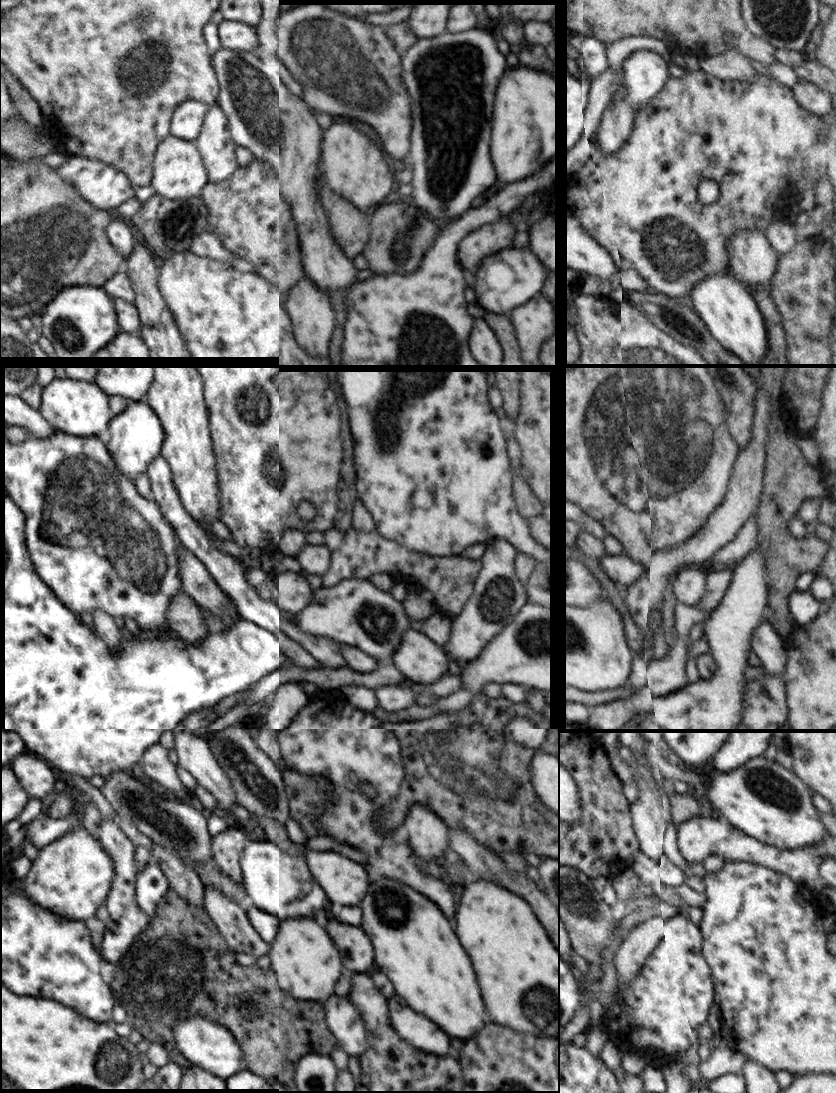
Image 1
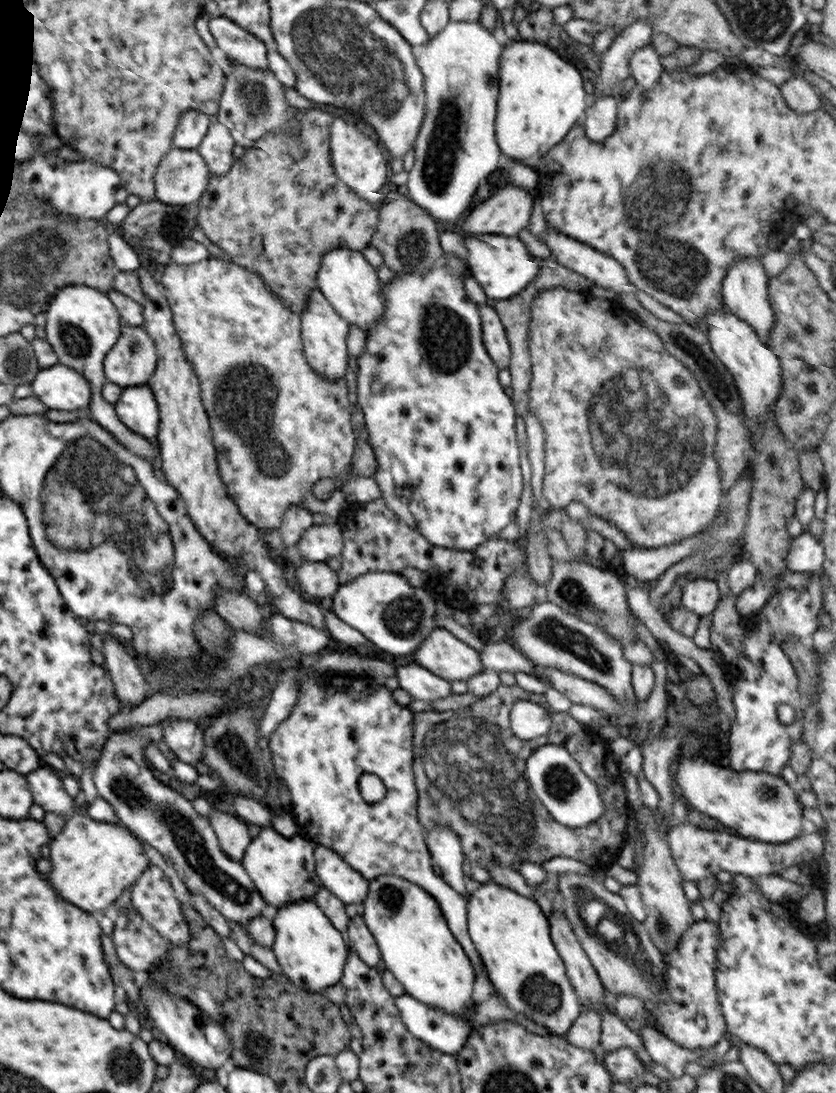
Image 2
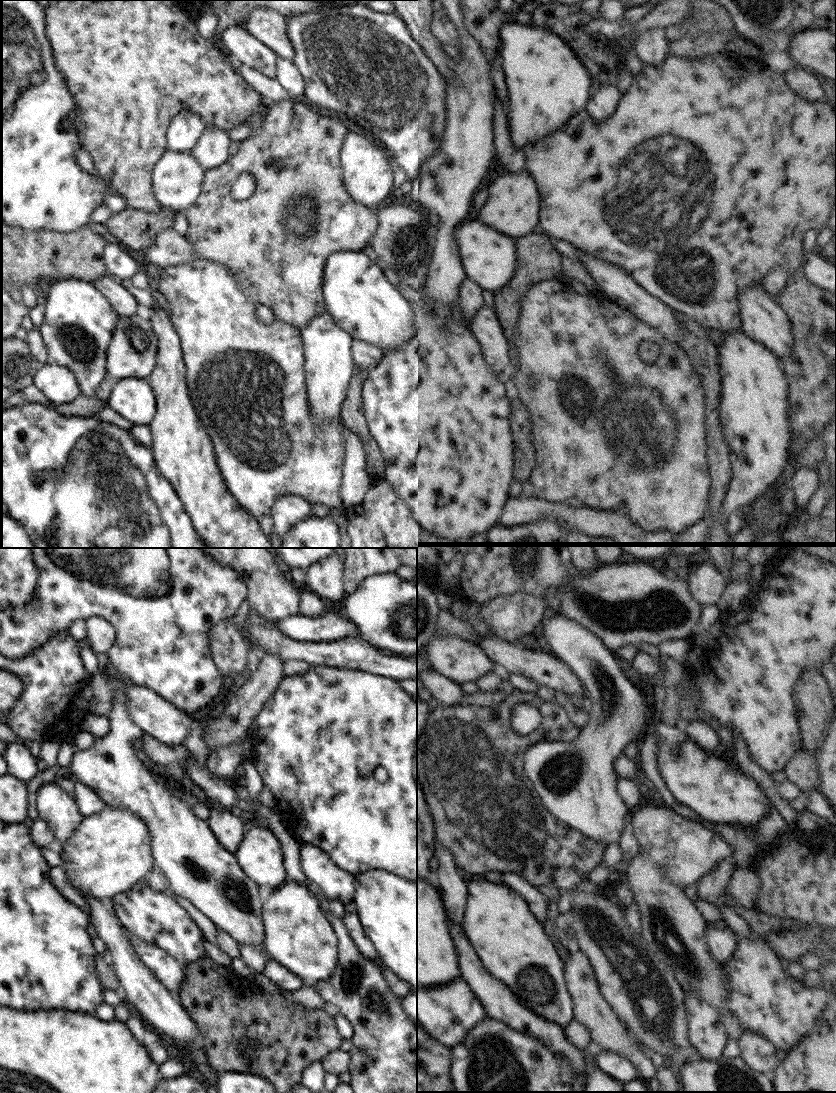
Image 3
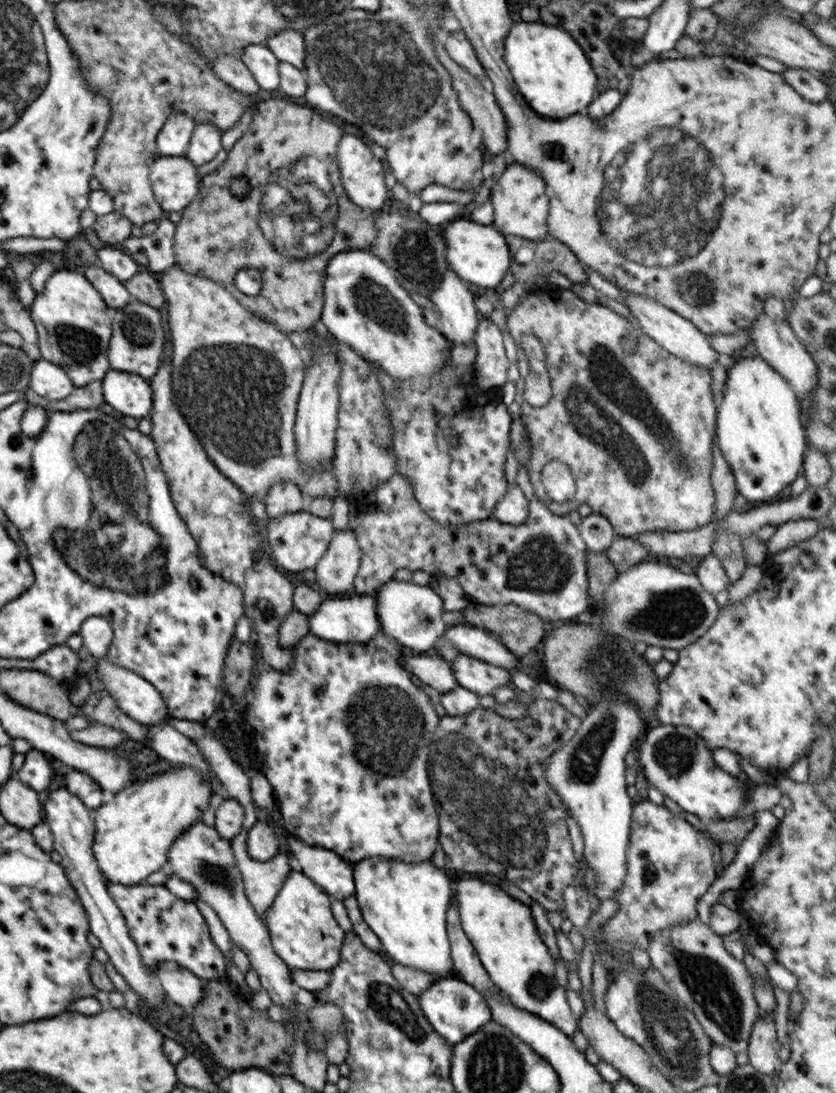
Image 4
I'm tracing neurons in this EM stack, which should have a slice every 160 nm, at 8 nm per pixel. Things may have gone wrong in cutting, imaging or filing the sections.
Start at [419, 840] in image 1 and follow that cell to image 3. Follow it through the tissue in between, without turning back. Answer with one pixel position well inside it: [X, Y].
[454, 889]

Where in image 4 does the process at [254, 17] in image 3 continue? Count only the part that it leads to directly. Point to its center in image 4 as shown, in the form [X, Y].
[289, 46]

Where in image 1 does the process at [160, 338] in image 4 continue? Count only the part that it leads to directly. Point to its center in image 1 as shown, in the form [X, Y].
[129, 373]

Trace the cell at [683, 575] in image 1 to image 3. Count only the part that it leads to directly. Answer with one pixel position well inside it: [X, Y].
[707, 585]

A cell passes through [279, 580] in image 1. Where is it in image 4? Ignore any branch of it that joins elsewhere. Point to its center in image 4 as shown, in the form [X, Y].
[338, 570]

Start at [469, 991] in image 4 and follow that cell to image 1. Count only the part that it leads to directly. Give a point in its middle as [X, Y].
[418, 1031]

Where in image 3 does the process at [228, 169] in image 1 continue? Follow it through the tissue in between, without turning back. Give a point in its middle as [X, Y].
[213, 151]

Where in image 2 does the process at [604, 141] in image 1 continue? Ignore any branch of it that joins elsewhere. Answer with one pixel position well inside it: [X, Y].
[600, 119]

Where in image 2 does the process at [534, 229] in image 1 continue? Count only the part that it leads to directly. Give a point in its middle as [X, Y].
[592, 266]

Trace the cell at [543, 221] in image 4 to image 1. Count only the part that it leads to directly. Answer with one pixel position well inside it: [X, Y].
[500, 236]

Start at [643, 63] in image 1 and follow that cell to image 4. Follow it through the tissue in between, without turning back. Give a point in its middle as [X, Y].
[669, 22]

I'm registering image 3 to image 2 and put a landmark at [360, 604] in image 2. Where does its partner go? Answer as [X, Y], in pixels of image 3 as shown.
[352, 604]

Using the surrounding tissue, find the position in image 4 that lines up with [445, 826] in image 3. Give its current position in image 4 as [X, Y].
[446, 828]

